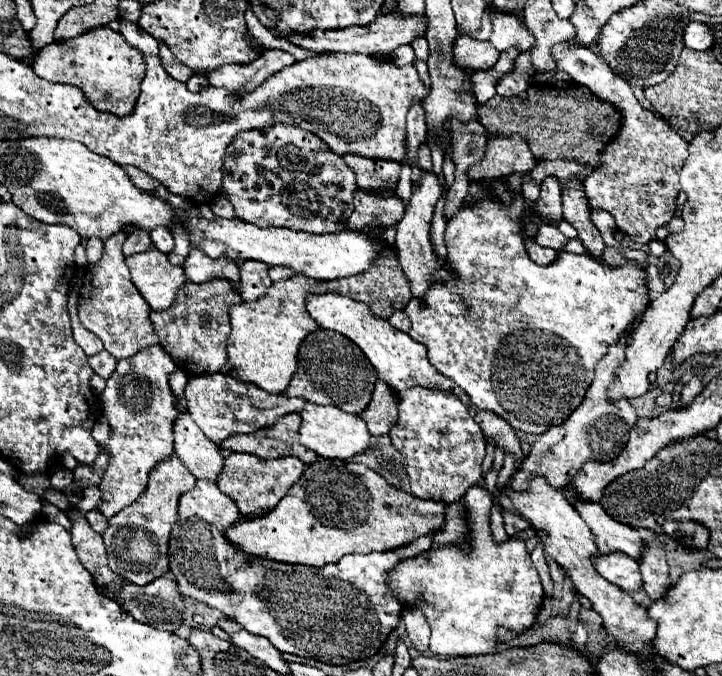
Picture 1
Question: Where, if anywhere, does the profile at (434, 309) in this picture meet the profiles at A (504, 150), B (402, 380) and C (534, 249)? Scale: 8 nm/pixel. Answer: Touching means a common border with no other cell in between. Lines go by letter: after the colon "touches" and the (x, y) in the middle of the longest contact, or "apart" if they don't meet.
A: touches (511, 174)
B: touches (429, 357)
C: touches (533, 259)

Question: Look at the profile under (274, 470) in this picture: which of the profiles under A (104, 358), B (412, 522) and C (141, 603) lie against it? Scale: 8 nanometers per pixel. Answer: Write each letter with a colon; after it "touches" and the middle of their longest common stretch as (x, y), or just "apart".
A: apart
B: touches (288, 490)
C: apart

